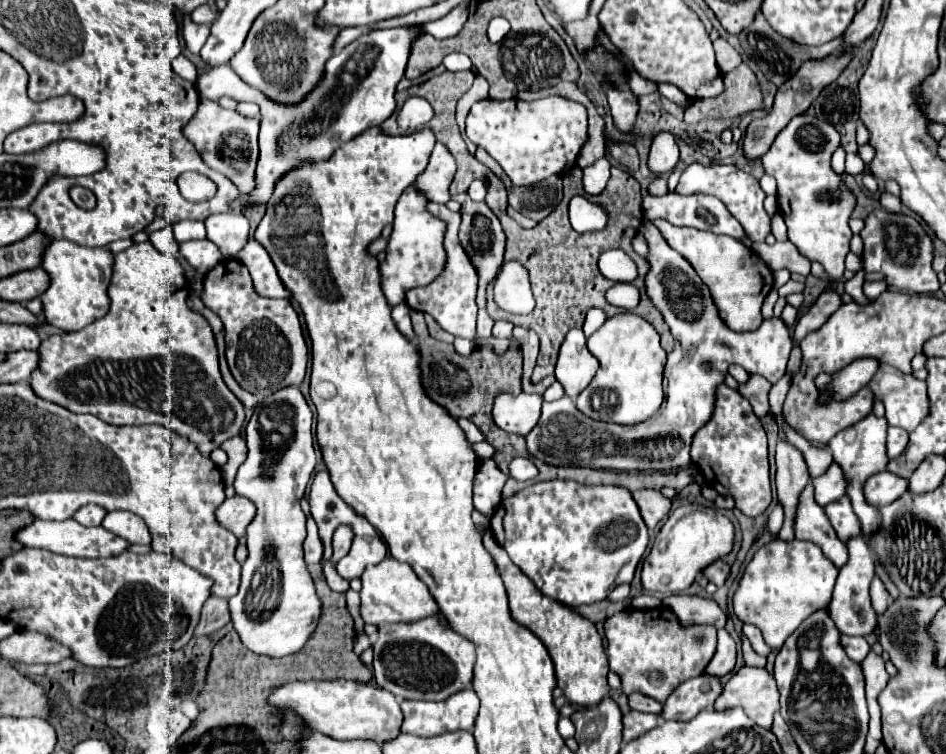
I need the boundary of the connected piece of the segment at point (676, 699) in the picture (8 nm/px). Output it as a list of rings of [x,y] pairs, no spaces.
[[[701,674],[683,682],[663,704],[663,720],[691,720],[701,710],[713,708],[715,700],[723,692],[719,676]]]

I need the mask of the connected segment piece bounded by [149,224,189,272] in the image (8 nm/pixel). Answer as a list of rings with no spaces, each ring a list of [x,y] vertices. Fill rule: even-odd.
[[[167,224],[165,228],[161,228],[161,230],[157,230],[157,232],[151,232],[149,240],[153,242],[153,246],[155,246],[157,250],[161,250],[161,252],[165,252],[165,254],[171,254],[171,256],[177,256],[177,258],[183,262],[185,270],[189,272],[189,266],[187,266],[185,260],[179,256],[179,244],[177,244],[177,240],[175,240],[173,226],[171,226],[171,224]]]

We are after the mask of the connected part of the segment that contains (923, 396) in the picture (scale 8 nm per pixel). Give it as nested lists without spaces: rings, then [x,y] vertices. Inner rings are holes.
[[[883,366],[871,378],[869,388],[885,406],[889,426],[899,426],[911,432],[929,412],[927,384],[915,376],[901,374],[893,366]]]

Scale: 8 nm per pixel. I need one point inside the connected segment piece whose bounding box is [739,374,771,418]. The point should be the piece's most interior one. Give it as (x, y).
(756, 390)

